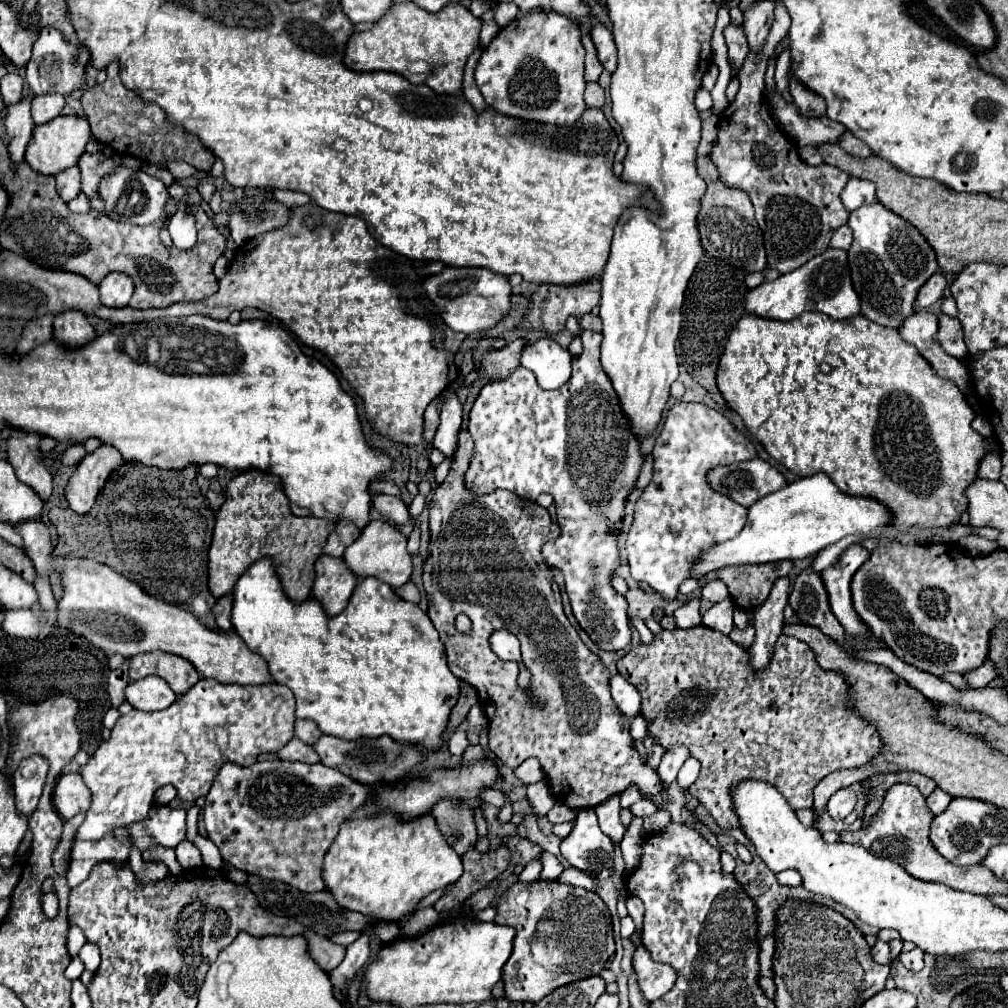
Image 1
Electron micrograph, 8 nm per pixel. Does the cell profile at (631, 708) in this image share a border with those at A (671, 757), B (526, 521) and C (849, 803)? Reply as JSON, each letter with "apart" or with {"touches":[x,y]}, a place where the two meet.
{"A":"apart","B":{"touches":[614,701]},"C":"apart"}

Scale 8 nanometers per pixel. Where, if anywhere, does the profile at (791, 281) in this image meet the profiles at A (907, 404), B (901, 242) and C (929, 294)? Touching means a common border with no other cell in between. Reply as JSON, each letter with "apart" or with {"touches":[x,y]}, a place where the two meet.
{"A":{"touches":[802,313]},"B":{"touches":[853,284]},"C":"apart"}

